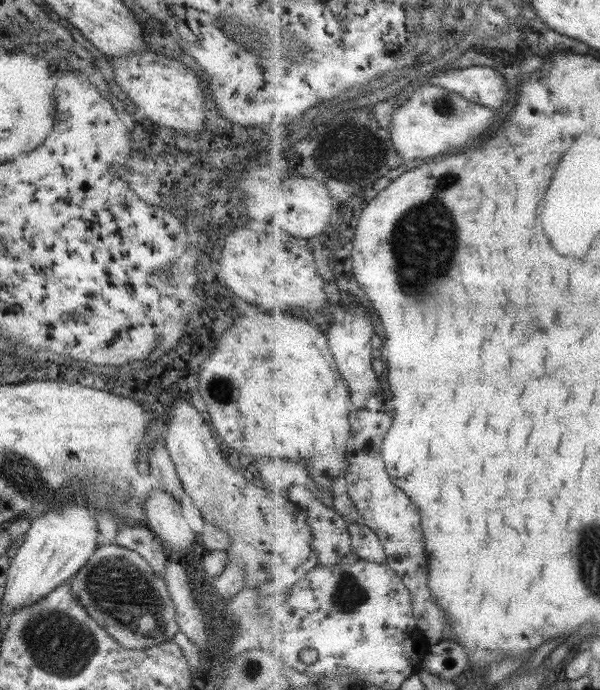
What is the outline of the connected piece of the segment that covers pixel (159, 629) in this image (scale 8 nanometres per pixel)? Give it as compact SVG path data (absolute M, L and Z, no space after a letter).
M108 544L97 546L89 561L73 576L72 594L88 611L88 614L112 638L129 649L145 649L164 641L172 641L179 631L176 603L172 601L167 589L167 582L135 550Z

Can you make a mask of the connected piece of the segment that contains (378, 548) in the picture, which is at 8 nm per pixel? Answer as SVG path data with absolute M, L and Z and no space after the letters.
M350 523L353 537L353 550L357 550L364 560L386 563L388 553L378 533L365 524Z

